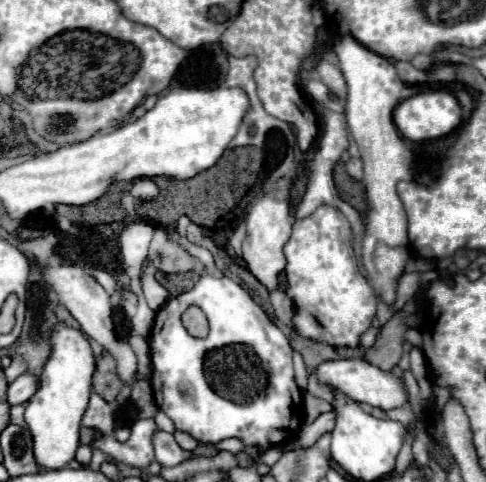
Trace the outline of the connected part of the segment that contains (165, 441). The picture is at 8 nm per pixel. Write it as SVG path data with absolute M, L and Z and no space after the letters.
M156 432L154 446L156 446L156 460L162 466L176 466L176 464L180 464L192 456L190 452L182 450L176 444L174 435L168 432Z

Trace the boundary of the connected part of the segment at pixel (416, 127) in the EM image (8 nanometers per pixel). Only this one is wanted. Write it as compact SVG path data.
M430 90L430 92L420 92L410 98L406 98L398 108L394 108L394 124L400 130L400 134L410 140L410 142L426 142L426 140L436 140L442 138L450 132L454 132L462 122L462 108L454 94L446 90Z

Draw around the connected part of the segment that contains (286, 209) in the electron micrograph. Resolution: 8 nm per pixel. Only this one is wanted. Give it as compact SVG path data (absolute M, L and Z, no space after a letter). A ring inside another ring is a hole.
M282 178L278 184L264 184L262 198L258 198L246 218L246 240L242 244L242 258L248 264L248 270L268 288L276 290L278 286L278 274L286 266L286 258L282 254L282 246L288 242L292 232L292 220L290 220L290 188L292 178Z

